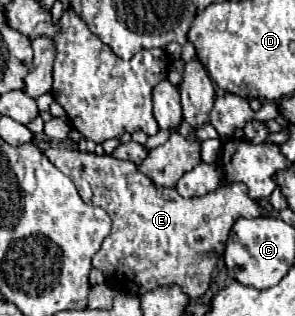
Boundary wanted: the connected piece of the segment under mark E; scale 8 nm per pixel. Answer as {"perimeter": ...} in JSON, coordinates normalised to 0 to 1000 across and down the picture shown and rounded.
{"perimeter":[[[156,468],[149,481],[156,481],[156,494],[169,500],[169,513],[251,576],[251,589],[264,595],[264,608],[271,608],[271,620],[278,620],[285,639],[319,646],[319,652],[339,652],[339,658],[353,658],[353,665],[373,677],[373,690],[380,690],[380,734],[373,734],[373,747],[346,766],[346,785],[325,797],[325,810],[319,810],[319,823],[312,823],[312,842],[339,848],[346,867],[359,873],[359,886],[366,886],[393,918],[414,918],[414,924],[488,930],[488,924],[502,924],[502,918],[515,918],[515,911],[536,911],[536,905],[610,899],[610,905],[624,911],[624,924],[631,924],[644,943],[685,937],[685,930],[705,918],[705,905],[712,905],[712,886],[719,886],[712,867],[719,867],[719,854],[725,854],[739,816],[759,804],[759,772],[766,772],[766,759],[773,759],[773,741],[780,741],[780,728],[786,728],[786,709],[793,709],[814,684],[827,684],[827,690],[888,684],[888,658],[875,652],[875,639],[861,639],[861,633],[841,620],[841,601],[827,595],[827,582],[753,582],[732,608],[712,608],[705,620],[685,620],[685,627],[617,627],[590,595],[529,595],[529,589],[461,532],[461,519],[447,519],[447,513],[434,513],[434,506],[393,506],[393,500],[373,494],[373,487],[325,494],[325,487],[264,481],[264,475],[244,475],[244,468]]]}

